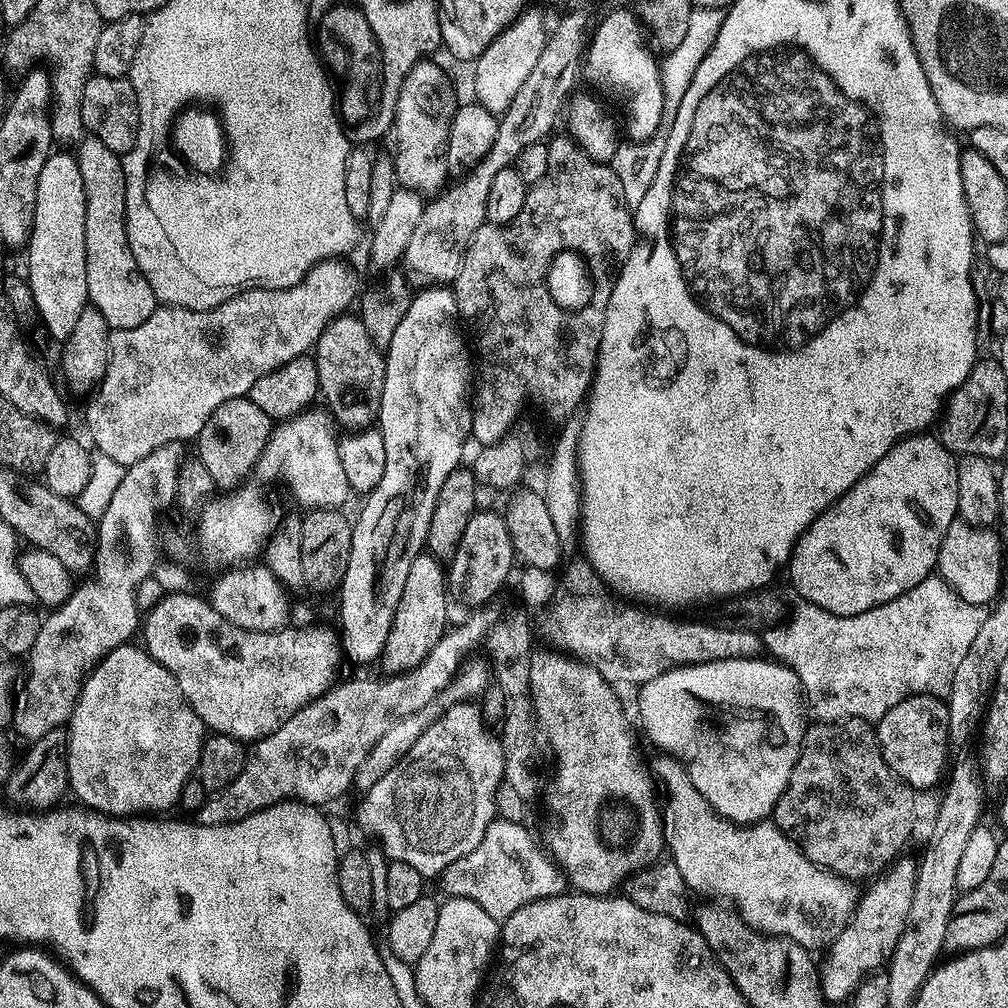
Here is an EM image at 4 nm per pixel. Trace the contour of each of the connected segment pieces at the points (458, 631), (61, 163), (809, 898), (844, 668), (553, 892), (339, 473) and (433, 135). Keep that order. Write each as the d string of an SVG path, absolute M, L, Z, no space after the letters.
M472 616L465 624L449 627L444 637L430 650L430 654L416 668L409 672L397 672L389 675L388 680L344 680L332 685L316 700L312 700L302 710L298 710L274 734L255 741L247 753L244 769L230 786L221 792L213 792L198 813L201 824L233 824L258 810L266 810L275 804L283 804L285 800L298 800L305 804L325 806L336 800L349 787L353 787L362 762L366 762L366 754L394 726L398 720L406 718L414 712L427 709L431 700L435 701L440 693L447 689L453 677L461 667L464 655L478 640L483 641L489 631L489 621L480 616Z
M53 151L46 166L42 166L42 174L38 177L38 202L34 206L34 226L26 245L27 252L26 279L33 291L36 314L56 342L62 342L70 330L74 330L82 310L90 304L86 286L86 190L82 186L82 170L78 170L78 162L71 151Z
M667 754L659 758L654 772L668 786L668 809L662 812L666 848L672 851L671 863L678 866L689 890L704 896L725 896L757 932L783 936L809 950L824 950L834 943L856 911L857 885L806 858L771 822L736 824L724 819L690 782L680 761Z
M933 574L918 582L914 590L906 590L906 594L882 606L874 606L853 616L835 616L822 610L822 606L814 606L809 600L800 600L793 608L791 605L787 619L769 627L762 639L765 649L777 661L794 670L807 707L811 715L812 712L816 715L813 717L817 721L859 718L879 722L886 710L898 706L898 702L907 696L947 697L954 670L958 670L962 658L966 658L966 650L970 650L988 613L985 605L966 602L966 598L958 595L939 575Z
M499 818L492 820L490 826L486 826L482 842L478 842L478 846L470 850L470 854L458 858L458 862L450 862L450 866L446 866L446 870L440 873L438 883L444 887L443 895L448 898L457 896L478 902L478 906L482 906L482 910L486 910L486 914L490 914L490 918L494 918L497 922L508 920L510 914L514 914L514 910L530 902L561 895L566 888L565 877L551 855L541 847L538 840L536 845L535 838L526 829L524 824L506 822Z
M305 410L296 416L277 423L259 459L254 476L262 483L280 479L288 487L288 492L301 504L301 509L339 509L350 497L346 474L342 471L340 440L337 425L327 411Z
M421 58L404 80L390 129L391 135L396 135L394 159L399 187L408 188L423 198L435 197L445 187L449 175L443 155L448 147L453 111L452 96L444 92L443 70L432 58Z

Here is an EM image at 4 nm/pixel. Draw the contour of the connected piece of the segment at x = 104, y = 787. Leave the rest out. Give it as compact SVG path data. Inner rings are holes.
M129 642L118 646L110 654L88 673L84 682L84 689L80 691L80 697L76 703L76 709L72 712L70 721L70 733L68 735L68 786L71 795L77 796L79 803L87 808L93 808L96 812L106 812L114 816L136 818L141 814L164 814L168 807L175 805L182 794L182 786L193 779L194 773L200 766L200 755L204 749L206 729L204 723L198 718L198 714L186 702L178 682L170 674L170 670L164 664L159 664L152 655L143 647Z

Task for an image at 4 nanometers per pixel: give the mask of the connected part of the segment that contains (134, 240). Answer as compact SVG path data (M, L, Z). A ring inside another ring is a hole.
M126 216L126 236L127 242L130 244L130 250L134 255L137 273L146 278L146 282L150 285L150 290L154 291L154 296L159 305L165 307L184 308L194 310L195 312L205 312L210 310L209 306L196 306L196 294L204 290L204 282L195 276L190 269L183 265L182 258L179 258L174 246L171 245L170 238L166 235L156 216Z

